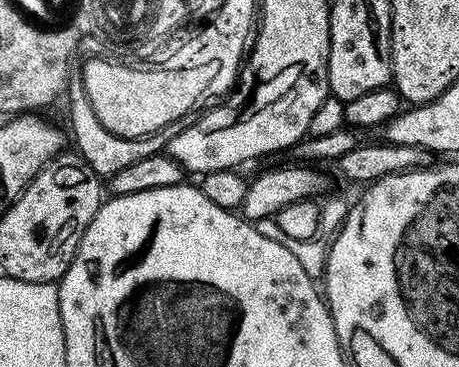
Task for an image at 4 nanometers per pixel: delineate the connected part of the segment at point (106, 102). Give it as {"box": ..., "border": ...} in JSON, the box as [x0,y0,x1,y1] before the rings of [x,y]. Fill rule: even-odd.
{"box":[82,61,216,135],"border":[[[121,61],[84,64],[82,70],[90,105],[94,105],[94,114],[98,119],[103,119],[112,131],[124,135],[151,131],[167,123],[168,119],[176,118],[210,87],[210,79],[216,71],[214,65],[206,65],[192,71],[149,72],[144,67],[127,67]]]}

